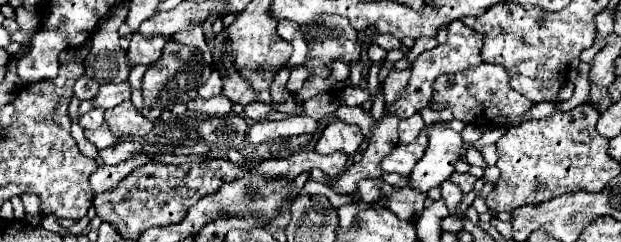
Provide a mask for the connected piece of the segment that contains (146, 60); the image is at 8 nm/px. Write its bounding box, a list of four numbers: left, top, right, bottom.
[127,34,165,66]

